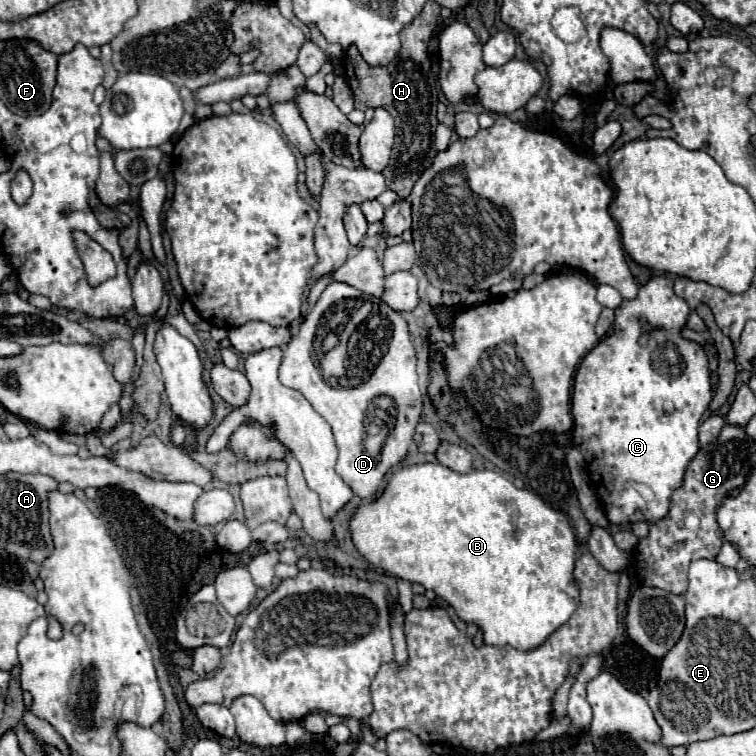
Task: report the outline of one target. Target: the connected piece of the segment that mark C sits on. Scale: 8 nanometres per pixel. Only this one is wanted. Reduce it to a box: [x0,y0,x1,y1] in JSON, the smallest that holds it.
[571,275,711,523]

